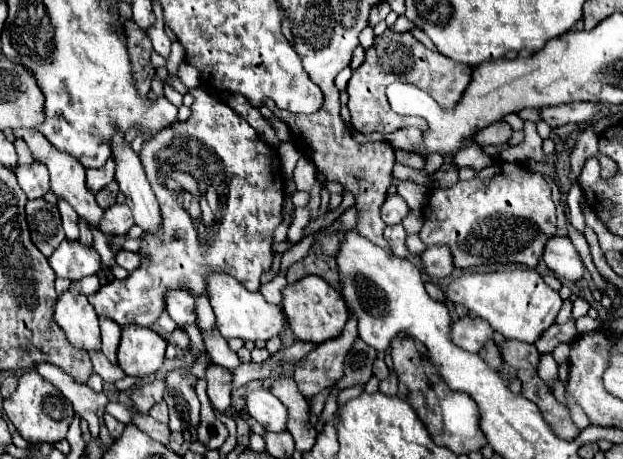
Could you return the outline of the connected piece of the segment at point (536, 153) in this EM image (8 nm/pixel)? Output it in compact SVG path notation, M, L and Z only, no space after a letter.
M526 120L524 123L524 142L518 146L508 148L508 158L506 162L524 162L528 158L532 160L544 160L542 152L542 138L536 132L536 124L532 120Z

